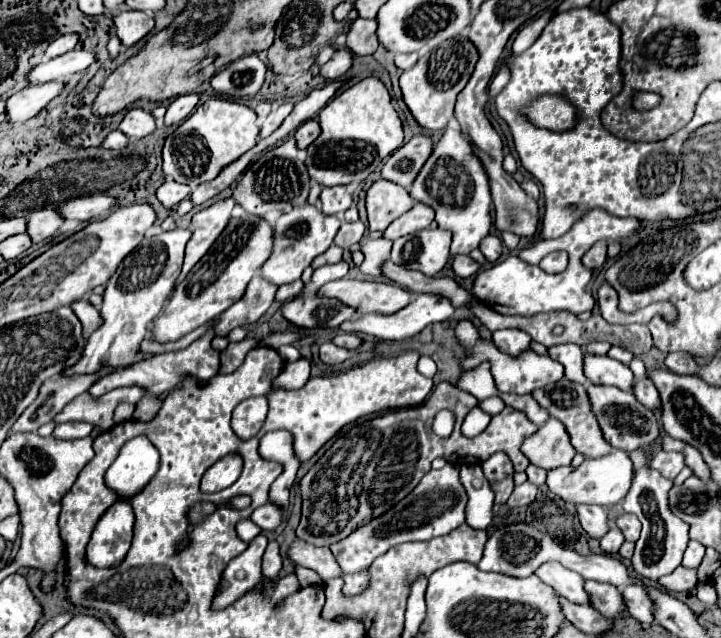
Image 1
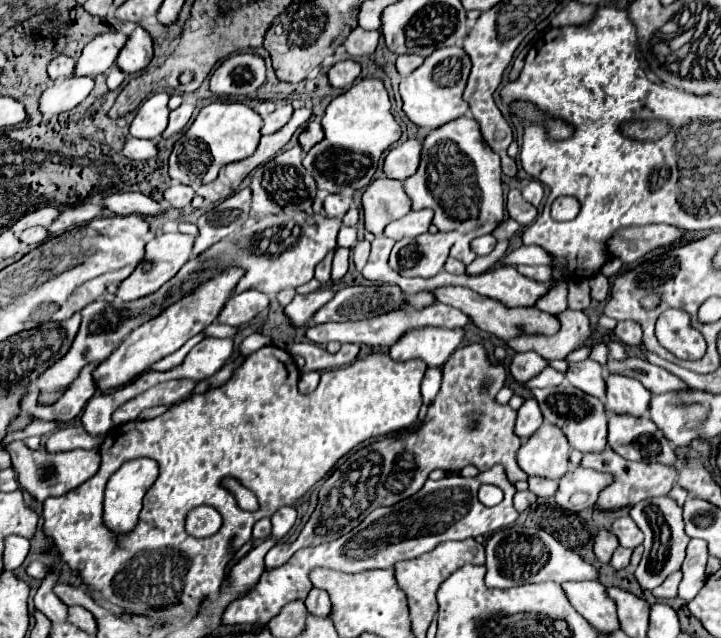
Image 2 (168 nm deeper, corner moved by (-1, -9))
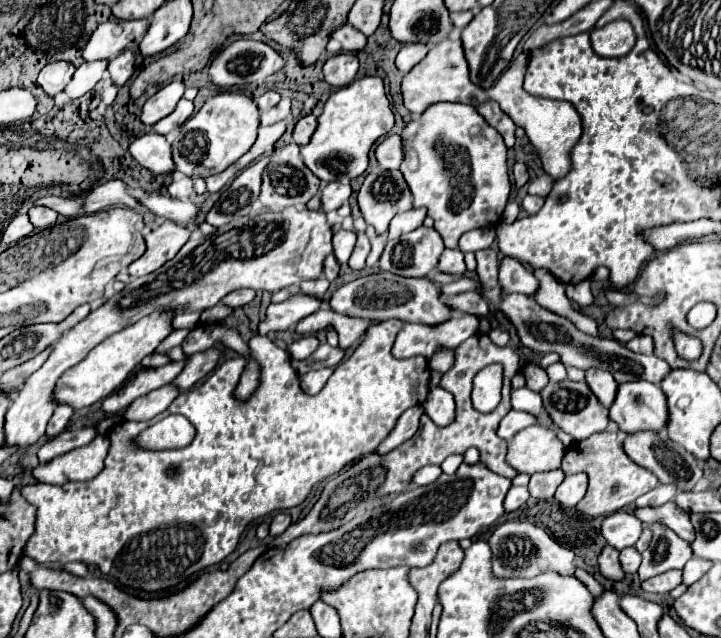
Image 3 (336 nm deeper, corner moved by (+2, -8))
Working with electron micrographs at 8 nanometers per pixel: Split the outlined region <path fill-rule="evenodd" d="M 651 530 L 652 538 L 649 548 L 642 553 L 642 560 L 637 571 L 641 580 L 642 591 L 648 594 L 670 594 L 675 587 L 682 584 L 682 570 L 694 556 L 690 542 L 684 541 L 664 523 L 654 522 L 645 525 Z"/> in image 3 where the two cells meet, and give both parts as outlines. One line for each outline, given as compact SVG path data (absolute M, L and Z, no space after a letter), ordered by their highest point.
M654 522L645 526L651 530L652 538L649 548L642 553L637 571L641 582L667 571L683 570L694 556L690 542L681 539L664 523Z
M671 570L642 581L641 587L642 591L648 594L670 594L680 584L682 584L682 570Z

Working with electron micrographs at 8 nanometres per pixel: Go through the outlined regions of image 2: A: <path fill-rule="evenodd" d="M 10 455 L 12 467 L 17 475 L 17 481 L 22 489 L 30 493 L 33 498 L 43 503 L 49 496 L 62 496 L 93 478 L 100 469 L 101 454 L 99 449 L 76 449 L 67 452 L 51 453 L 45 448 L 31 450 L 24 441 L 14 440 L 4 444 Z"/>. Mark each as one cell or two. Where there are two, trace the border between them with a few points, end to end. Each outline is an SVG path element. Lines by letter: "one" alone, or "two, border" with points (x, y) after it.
A: one

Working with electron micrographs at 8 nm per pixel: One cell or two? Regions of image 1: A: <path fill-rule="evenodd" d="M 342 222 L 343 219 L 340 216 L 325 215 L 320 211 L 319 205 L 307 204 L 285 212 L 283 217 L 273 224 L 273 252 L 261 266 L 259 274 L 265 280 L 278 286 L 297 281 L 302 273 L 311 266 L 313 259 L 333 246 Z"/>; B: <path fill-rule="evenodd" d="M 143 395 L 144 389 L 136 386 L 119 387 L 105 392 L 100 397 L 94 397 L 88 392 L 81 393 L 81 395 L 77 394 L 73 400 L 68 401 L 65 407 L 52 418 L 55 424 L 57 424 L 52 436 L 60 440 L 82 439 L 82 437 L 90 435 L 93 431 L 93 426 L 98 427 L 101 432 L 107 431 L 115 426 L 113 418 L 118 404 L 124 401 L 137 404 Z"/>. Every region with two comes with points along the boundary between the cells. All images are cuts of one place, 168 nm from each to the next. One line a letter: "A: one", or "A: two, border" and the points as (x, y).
A: one
B: two, border (57, 424), (69, 420), (85, 420), (93, 425)

